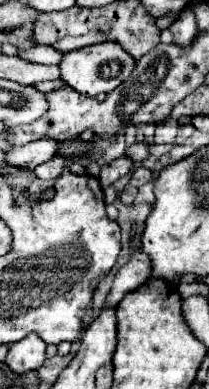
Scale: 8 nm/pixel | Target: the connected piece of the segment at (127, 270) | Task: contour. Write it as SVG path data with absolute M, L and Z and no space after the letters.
M135 250L131 254L129 262L123 264L117 270L115 280L113 280L113 288L109 290L103 308L115 308L119 304L119 300L127 292L131 292L137 286L145 284L149 280L149 274L151 274L151 260L149 260L149 256L143 250Z

